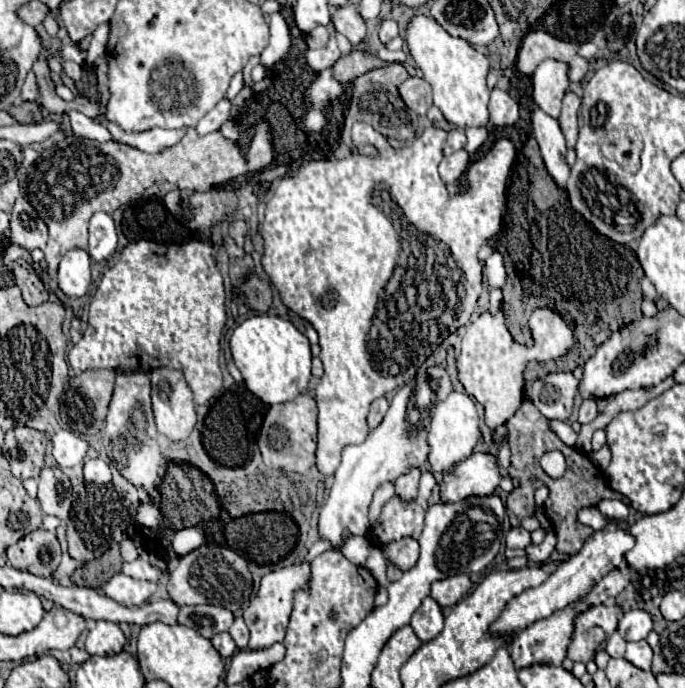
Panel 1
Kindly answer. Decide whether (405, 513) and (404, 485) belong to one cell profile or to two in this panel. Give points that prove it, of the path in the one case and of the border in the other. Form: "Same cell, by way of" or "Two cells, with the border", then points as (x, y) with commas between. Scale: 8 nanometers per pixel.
Two cells, with the border (395, 496), (398, 496), (402, 500), (402, 503), (412, 502), (417, 497), (418, 494), (418, 487), (422, 470)

